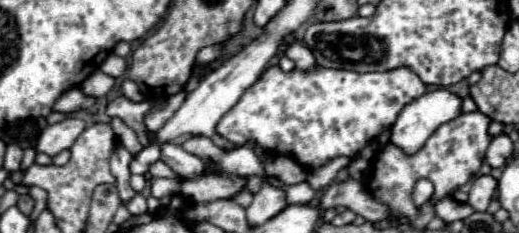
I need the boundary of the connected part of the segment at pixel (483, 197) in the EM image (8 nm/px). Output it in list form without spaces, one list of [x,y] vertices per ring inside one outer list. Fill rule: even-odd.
[[[476,175],[476,179],[472,179],[472,187],[470,187],[470,199],[468,203],[476,209],[476,211],[486,211],[494,191],[498,187],[498,181],[492,175]]]

